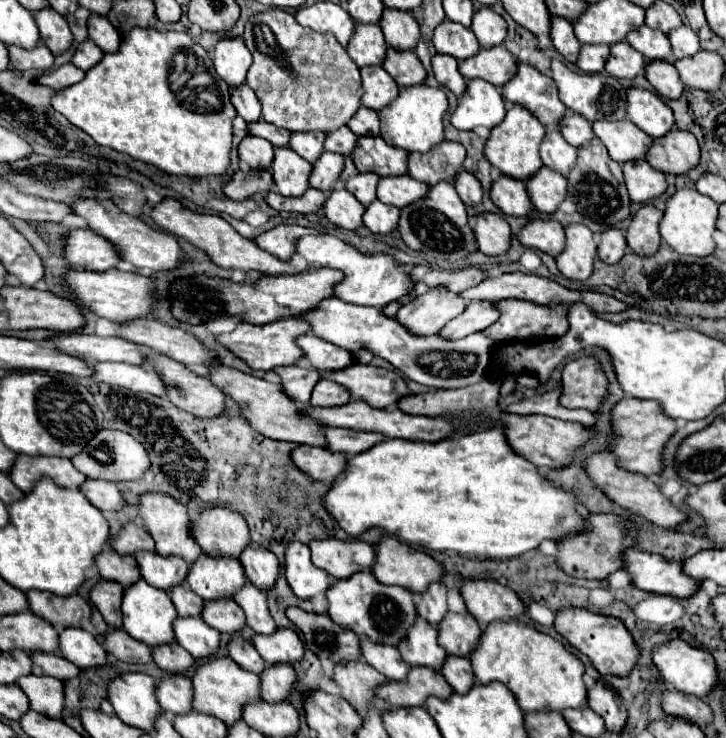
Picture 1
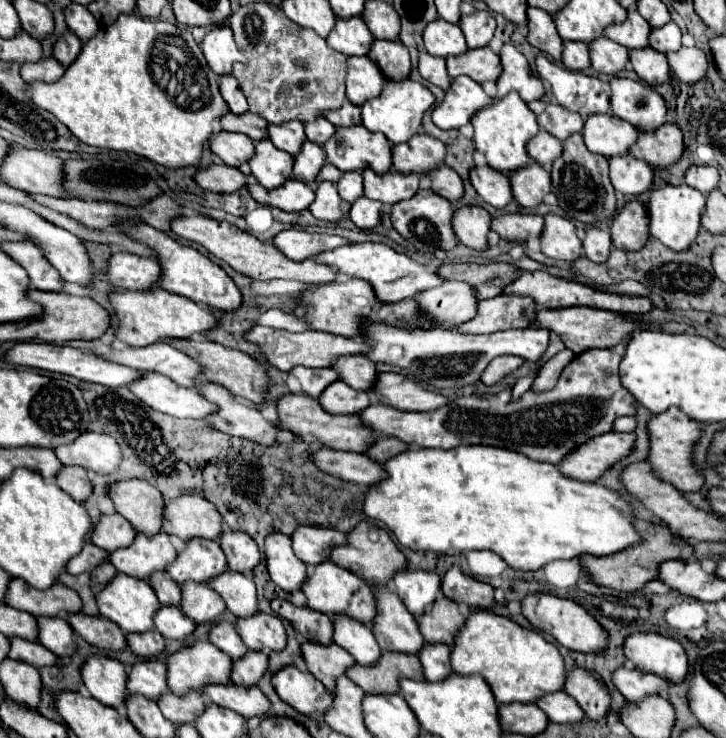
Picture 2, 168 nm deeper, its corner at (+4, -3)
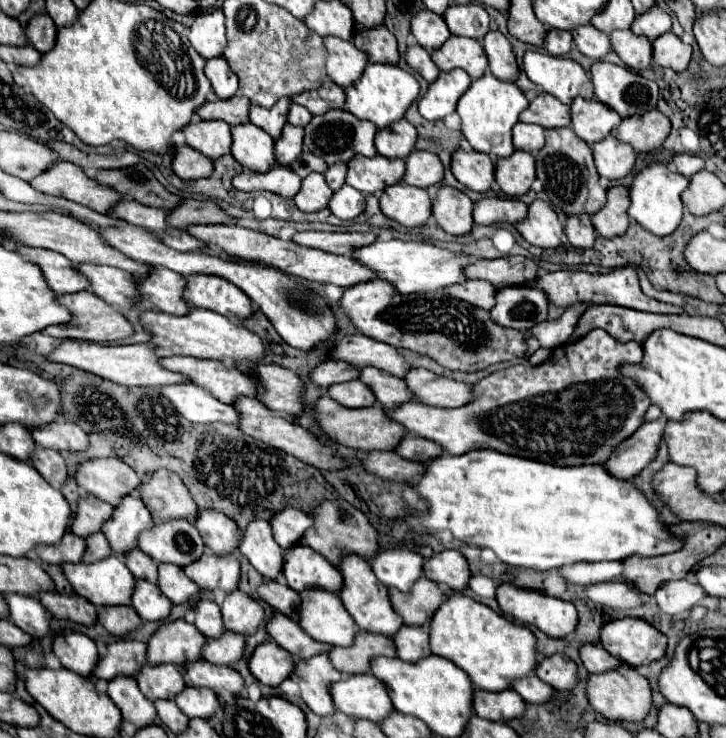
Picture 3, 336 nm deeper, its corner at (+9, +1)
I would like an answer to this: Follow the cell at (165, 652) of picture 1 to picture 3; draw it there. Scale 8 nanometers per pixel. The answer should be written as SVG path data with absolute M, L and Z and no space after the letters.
M129 605L99 607L99 623L115 637L123 637L141 625L139 615Z

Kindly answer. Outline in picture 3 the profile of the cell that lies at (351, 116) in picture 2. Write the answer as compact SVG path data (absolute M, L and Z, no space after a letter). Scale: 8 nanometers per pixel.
M325 81L319 89L299 93L291 97L291 103L299 103L313 115L325 113L327 109L345 109L345 93L333 81Z

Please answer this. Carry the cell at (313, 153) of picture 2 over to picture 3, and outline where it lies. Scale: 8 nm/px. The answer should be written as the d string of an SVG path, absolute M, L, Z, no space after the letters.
M285 125L281 137L275 139L275 161L279 165L291 165L303 153L303 127Z

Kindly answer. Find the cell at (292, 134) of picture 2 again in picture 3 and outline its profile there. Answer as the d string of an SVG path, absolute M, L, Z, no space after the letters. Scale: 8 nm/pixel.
M281 97L273 107L261 107L261 105L251 105L249 107L249 121L257 127L261 127L263 131L267 131L273 139L279 137L279 129L283 129L283 125L287 123L287 109L289 109L291 101Z

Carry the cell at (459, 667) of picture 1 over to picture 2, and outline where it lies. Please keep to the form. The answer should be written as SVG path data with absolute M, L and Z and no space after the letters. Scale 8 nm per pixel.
M444 643L424 645L424 649L418 653L418 657L422 661L426 679L432 683L444 681L454 673L452 665L450 665L450 647Z

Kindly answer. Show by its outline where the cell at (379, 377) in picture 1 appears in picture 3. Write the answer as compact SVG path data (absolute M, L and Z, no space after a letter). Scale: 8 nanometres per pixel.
M413 369L405 377L415 397L435 407L463 407L473 399L473 385L435 375L427 369Z

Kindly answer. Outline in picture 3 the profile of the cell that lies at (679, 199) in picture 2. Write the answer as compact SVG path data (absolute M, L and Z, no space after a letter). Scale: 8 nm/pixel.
M651 163L649 167L641 169L635 173L633 183L629 187L629 197L631 197L631 207L629 215L647 231L655 235L667 235L673 233L675 227L679 227L681 215L683 215L683 203L681 203L681 193L687 189L689 179L677 171L671 171L665 163Z

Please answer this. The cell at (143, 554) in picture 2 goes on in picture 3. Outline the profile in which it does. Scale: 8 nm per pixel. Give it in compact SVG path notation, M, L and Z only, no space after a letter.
M127 493L113 507L113 515L103 523L101 531L111 543L113 553L123 557L127 549L137 547L137 537L141 529L147 529L151 525L153 525L153 519L147 513L147 507L143 505L143 501L139 501L139 495Z

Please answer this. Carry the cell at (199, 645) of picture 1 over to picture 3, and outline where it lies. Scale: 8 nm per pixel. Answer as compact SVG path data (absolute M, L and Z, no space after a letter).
M137 579L131 595L131 607L139 613L141 619L163 621L171 611L171 601L159 593L159 587L155 583Z

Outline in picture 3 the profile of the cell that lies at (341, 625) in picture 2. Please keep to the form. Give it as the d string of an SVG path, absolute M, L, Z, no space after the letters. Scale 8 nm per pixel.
M325 589L301 591L301 605L297 607L299 627L319 643L351 645L355 639L355 623L337 593Z

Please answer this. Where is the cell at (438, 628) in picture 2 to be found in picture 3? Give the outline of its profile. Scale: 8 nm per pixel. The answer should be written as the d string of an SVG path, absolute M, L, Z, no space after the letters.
M419 577L411 591L403 593L399 589L389 589L389 599L397 615L403 617L407 625L427 625L445 599L445 593L427 577Z

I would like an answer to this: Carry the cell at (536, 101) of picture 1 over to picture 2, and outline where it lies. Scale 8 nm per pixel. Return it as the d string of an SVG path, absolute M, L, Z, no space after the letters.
M504 45L500 59L502 59L504 71L502 71L500 79L496 81L498 99L506 97L512 91L516 91L522 97L522 101L526 101L526 103L538 101L544 97L546 91L544 91L540 77L536 77L532 73L526 57L520 51L516 51L512 45Z

